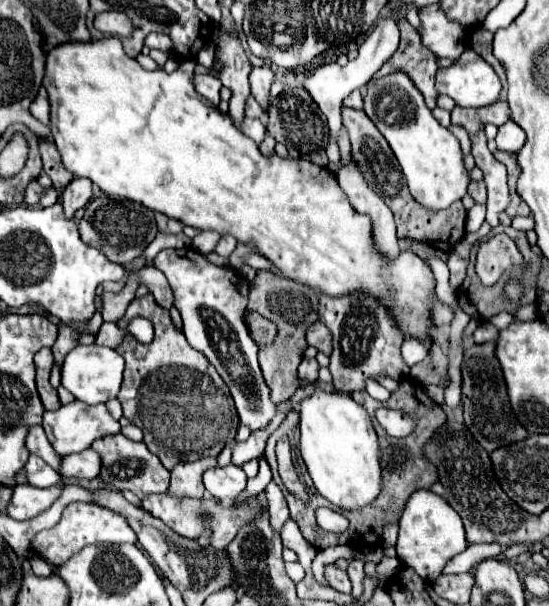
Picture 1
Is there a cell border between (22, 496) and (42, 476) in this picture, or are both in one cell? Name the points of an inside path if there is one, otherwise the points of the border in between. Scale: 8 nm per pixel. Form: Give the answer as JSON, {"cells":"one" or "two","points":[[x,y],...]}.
{"cells":"two","points":[[27,484],[31,485],[31,487],[47,488],[51,487],[51,485],[63,483]]}

